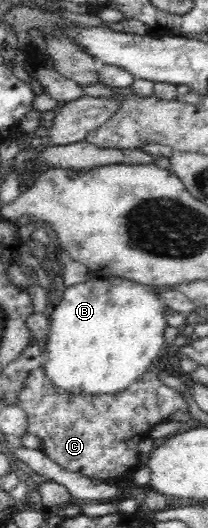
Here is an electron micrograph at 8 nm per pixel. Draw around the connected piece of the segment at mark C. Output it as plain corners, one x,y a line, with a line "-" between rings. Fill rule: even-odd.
44,365
31,370
24,385
16,405
26,411
28,415
27,432
40,438
40,450
60,467
102,481
118,482
120,478
128,478
141,466
138,445
142,439
148,437
152,428
164,422
164,419
172,413
177,410
188,411
187,400
176,390
170,390
154,370
144,372
126,390
116,391
113,394
80,394
79,392
72,394
56,387
48,379

